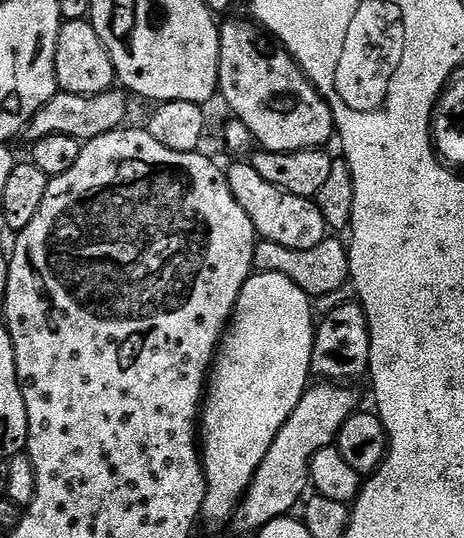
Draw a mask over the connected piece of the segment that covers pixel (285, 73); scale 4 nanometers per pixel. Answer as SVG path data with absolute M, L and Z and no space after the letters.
M228 19L220 23L219 98L221 100L224 98L225 105L236 114L233 115L235 122L246 125L246 129L250 129L253 140L263 150L290 153L327 148L329 146L327 143L331 139L333 142L334 139L330 105L321 97L303 69L296 64L290 52L265 34L259 26L245 19Z

